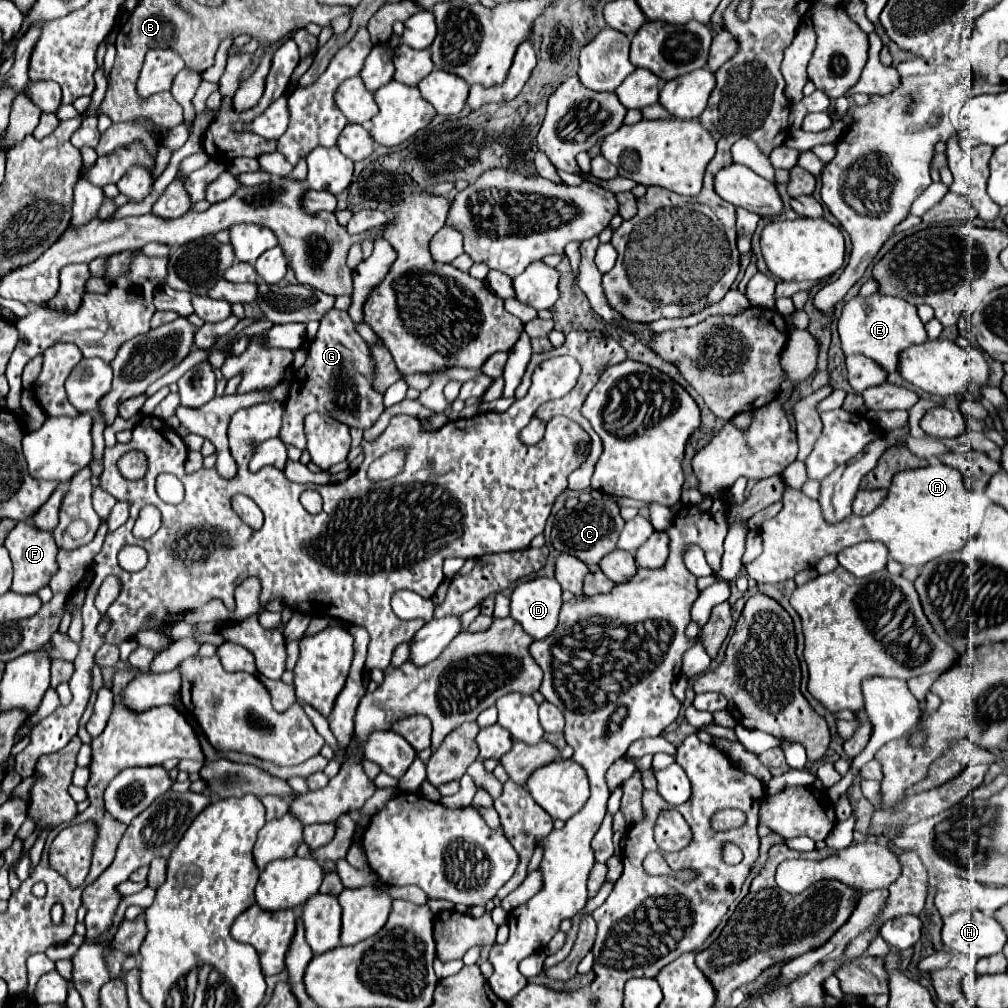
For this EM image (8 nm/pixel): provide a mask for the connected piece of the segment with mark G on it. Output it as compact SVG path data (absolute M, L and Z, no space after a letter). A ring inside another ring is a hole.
M333 308L329 316L321 320L319 332L315 340L309 344L309 352L303 368L295 372L295 378L291 382L285 400L283 426L279 430L279 438L285 444L305 450L303 418L309 412L329 414L339 422L347 424L349 428L359 428L359 430L371 428L381 416L381 412L385 410L381 394L375 394L373 404L369 404L369 396L373 394L371 380L373 380L373 366L371 366L367 342L357 334L349 314Z

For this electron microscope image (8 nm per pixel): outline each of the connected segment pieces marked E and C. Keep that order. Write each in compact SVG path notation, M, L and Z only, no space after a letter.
M879 292L871 296L855 296L843 306L839 318L839 336L845 354L863 354L875 360L887 372L897 372L897 354L913 344L925 342L927 338L923 322L919 320L913 304Z
M597 500L591 504L579 502L573 510L561 510L553 518L553 532L551 532L551 544L555 550L571 554L585 562L587 566L597 564L605 554L613 552L617 548L617 540L623 528L623 518L619 514L619 506L613 500Z

